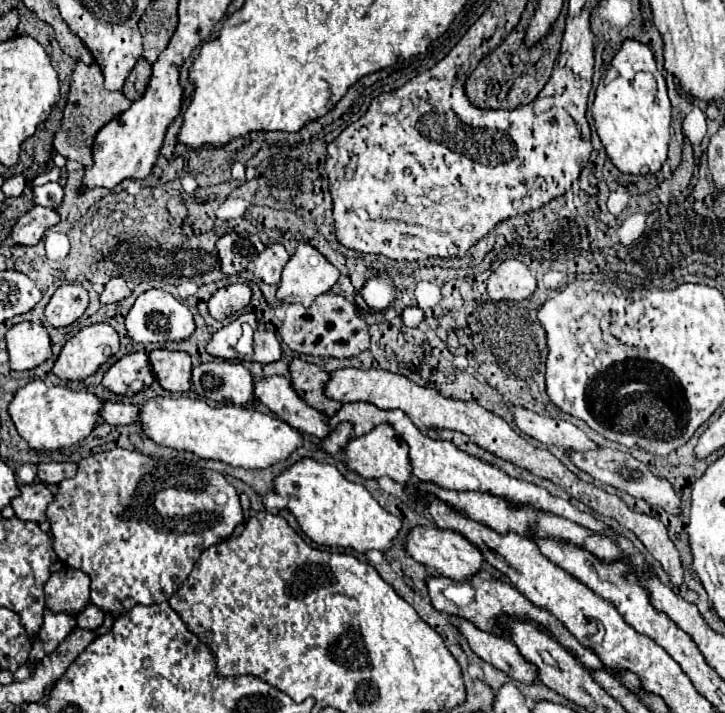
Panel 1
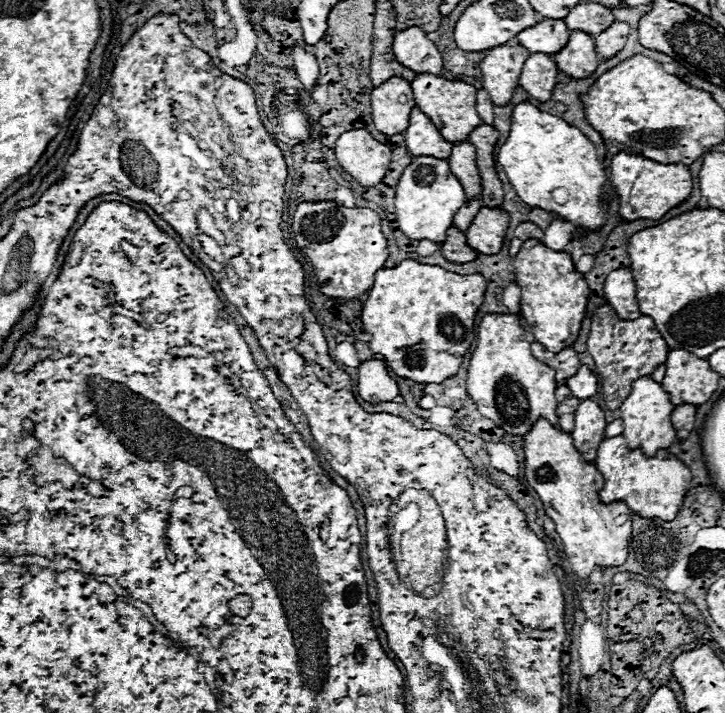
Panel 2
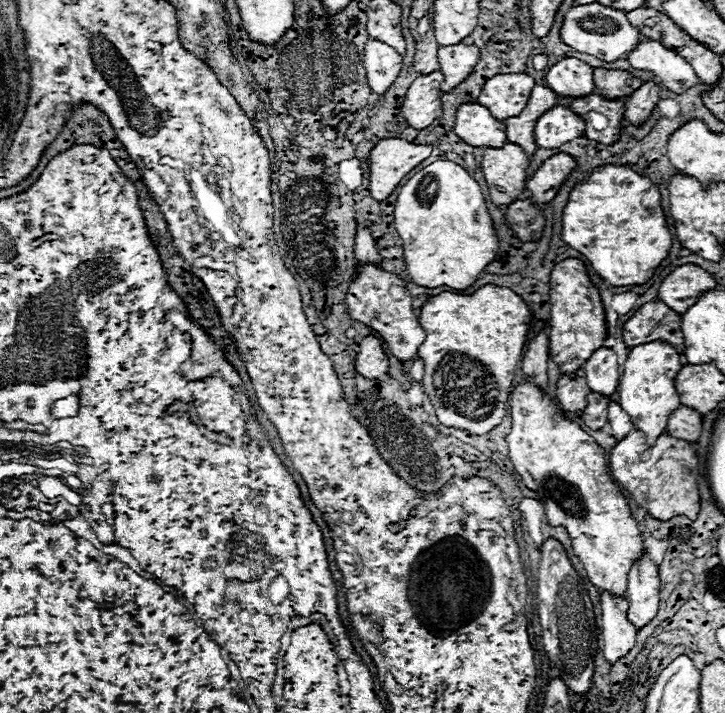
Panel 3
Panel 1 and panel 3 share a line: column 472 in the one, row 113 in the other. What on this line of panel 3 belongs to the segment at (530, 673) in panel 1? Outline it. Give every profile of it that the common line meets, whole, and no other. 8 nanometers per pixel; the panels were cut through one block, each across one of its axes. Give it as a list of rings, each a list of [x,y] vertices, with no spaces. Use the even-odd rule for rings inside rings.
[[[644,82],[644,84],[626,100],[624,118],[626,118],[632,126],[642,126],[642,124],[650,118],[654,106],[656,106],[658,100],[660,100],[658,90],[660,90],[660,88],[658,88],[654,82]]]

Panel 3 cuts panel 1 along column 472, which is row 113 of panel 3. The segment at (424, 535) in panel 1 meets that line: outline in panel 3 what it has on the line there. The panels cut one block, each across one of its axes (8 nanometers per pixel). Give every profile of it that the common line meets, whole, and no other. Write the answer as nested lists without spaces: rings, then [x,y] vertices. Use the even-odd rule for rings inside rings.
[[[554,106],[544,116],[540,116],[534,136],[536,144],[542,148],[560,148],[562,144],[584,136],[584,120],[564,106]]]

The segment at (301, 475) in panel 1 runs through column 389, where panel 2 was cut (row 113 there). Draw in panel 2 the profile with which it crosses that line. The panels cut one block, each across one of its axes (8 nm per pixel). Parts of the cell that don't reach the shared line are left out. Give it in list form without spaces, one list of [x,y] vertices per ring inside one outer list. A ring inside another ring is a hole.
[[[530,102],[516,104],[508,138],[496,150],[496,162],[502,166],[512,188],[528,206],[540,206],[556,212],[578,228],[596,230],[606,222],[608,200],[602,200],[606,170],[598,160],[594,144],[562,118],[542,112]],[[554,188],[568,190],[570,198],[566,204],[556,204],[552,200]]]

